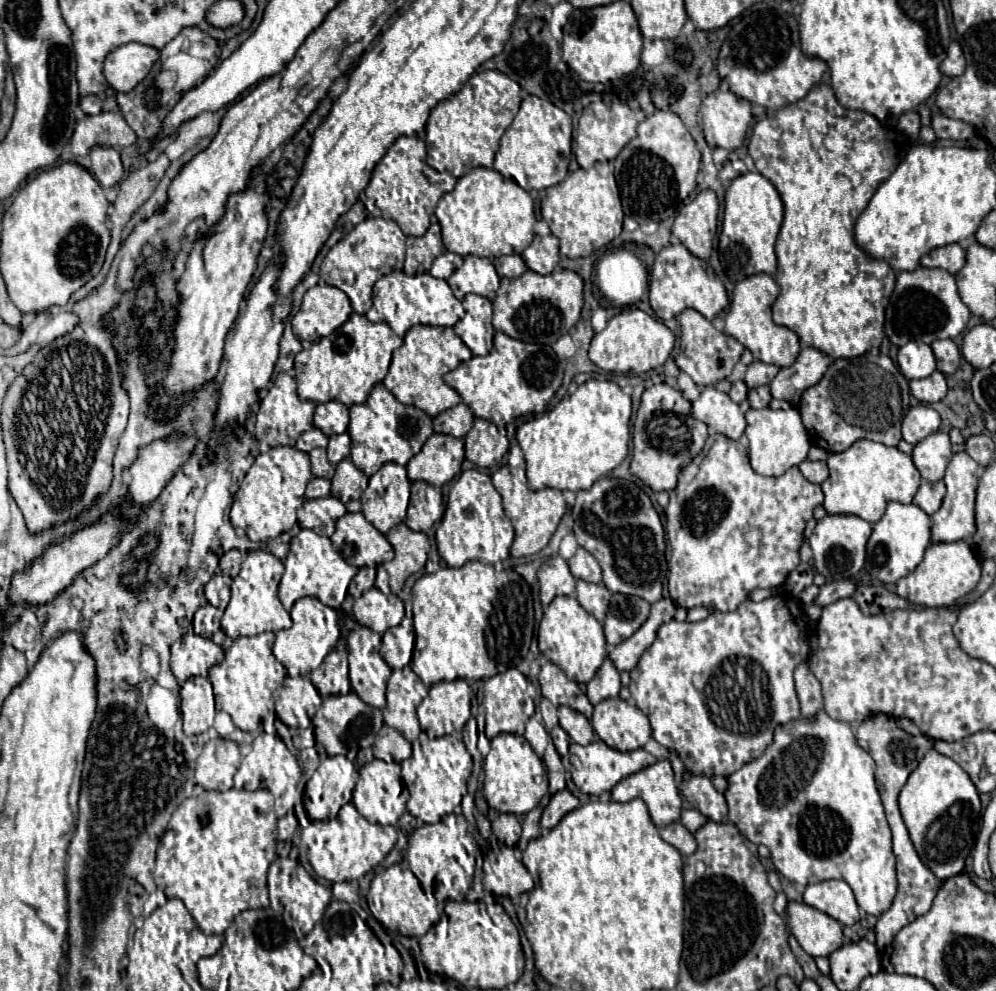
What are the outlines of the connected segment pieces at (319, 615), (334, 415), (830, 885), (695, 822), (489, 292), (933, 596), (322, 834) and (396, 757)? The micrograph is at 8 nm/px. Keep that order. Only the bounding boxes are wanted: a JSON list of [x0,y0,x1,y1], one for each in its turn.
[[274,597,340,677],[314,401,348,437],[804,879,860,925],[680,809,706,833],[448,257,500,301],[896,541,980,607],[302,803,398,881],[372,725,412,763]]

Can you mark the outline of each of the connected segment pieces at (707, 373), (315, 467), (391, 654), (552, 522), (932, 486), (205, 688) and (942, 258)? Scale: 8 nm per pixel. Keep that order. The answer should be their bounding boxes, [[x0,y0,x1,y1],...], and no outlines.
[[676,309,744,387],[310,449,334,479],[380,601,416,669],[492,445,566,557],[914,481,946,515],[180,677,216,735],[920,243,966,275]]

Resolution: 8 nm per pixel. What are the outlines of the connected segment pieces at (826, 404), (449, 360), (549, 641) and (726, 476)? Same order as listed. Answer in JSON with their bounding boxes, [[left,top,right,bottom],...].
[[798,351,902,453],[384,325,470,417],[538,597,608,683],[664,435,822,613]]

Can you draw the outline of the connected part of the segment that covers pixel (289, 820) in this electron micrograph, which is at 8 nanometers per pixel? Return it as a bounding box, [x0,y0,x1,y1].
[278,813,299,841]

